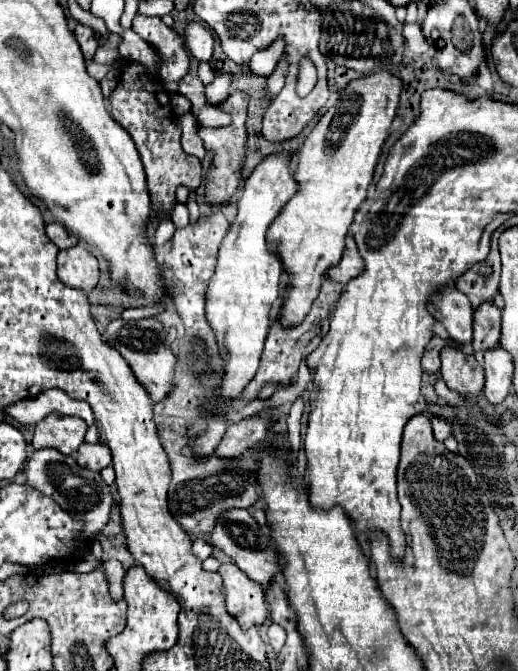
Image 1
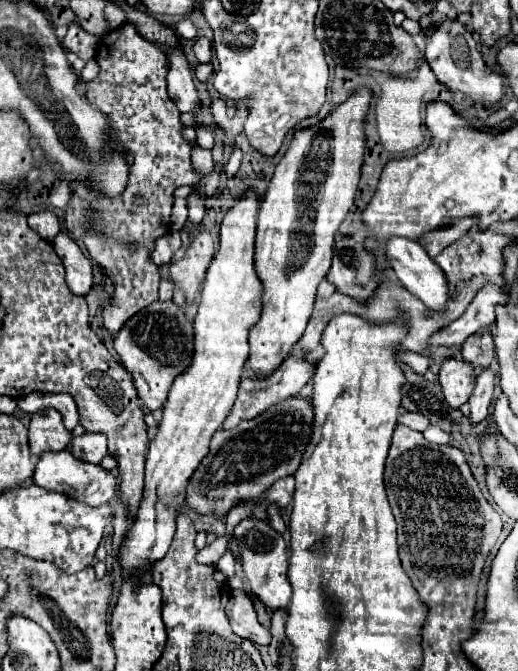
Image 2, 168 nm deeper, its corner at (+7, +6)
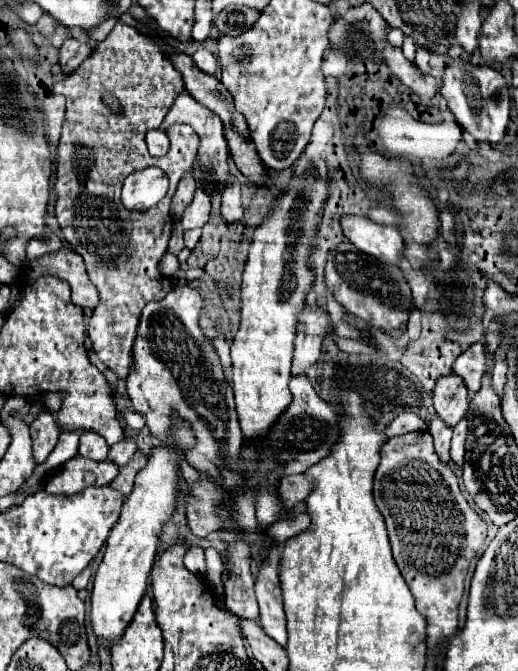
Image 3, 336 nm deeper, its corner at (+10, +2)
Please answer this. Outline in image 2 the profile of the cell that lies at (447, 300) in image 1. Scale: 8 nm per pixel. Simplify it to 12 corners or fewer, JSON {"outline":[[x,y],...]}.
{"outline":[[389,238],[387,262],[433,310],[449,302],[447,278],[411,238]]}

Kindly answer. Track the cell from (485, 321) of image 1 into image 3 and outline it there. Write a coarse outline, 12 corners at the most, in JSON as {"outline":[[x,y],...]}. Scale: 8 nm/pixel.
{"outline":[[472,344],[452,368],[476,392],[486,374],[486,348]]}

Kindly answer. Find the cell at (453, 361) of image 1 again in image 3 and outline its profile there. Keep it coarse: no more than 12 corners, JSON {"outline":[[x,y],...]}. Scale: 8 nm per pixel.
{"outline":[[456,374],[432,390],[436,414],[456,426],[468,408],[468,388]]}

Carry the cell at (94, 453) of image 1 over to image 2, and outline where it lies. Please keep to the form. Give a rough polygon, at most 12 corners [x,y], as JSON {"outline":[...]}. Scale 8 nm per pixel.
{"outline":[[85,432],[73,438],[71,454],[99,464],[107,456],[107,436]]}

